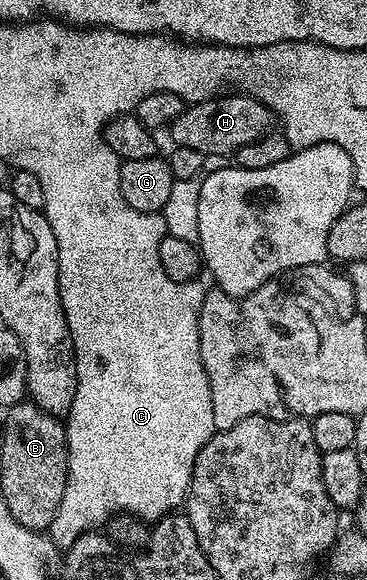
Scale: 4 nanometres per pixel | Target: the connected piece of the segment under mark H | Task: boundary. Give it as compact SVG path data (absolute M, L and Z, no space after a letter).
M232 92L229 98L212 96L207 100L197 100L185 105L182 116L178 116L170 127L172 142L177 146L197 149L202 154L222 153L235 155L242 144L257 142L274 126L272 109L251 95L243 92Z

